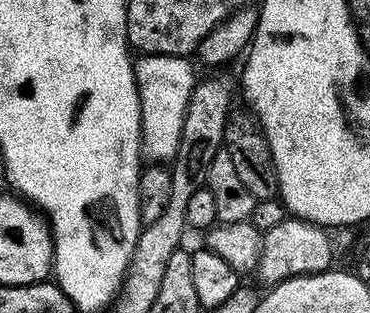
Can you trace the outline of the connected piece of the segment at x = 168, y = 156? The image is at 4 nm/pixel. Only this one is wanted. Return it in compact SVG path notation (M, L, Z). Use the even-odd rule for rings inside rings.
M149 53L135 58L136 86L140 100L140 147L149 162L171 162L178 151L178 139L182 139L182 119L198 80L198 74L192 70L192 63L187 57Z

